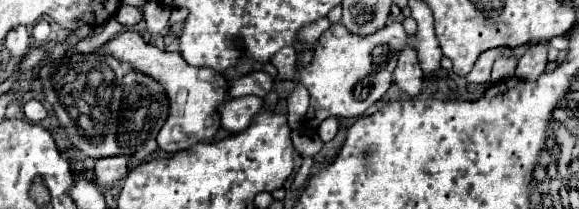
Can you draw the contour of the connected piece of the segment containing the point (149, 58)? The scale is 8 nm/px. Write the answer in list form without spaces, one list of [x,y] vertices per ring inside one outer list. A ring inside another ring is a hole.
[[[135,31],[119,33],[115,39],[107,41],[99,51],[119,59],[121,63],[127,63],[131,69],[135,69],[139,73],[145,73],[147,77],[155,79],[165,89],[165,95],[169,101],[169,117],[157,135],[159,149],[163,149],[165,153],[175,153],[175,151],[187,149],[195,143],[213,139],[213,135],[219,129],[219,123],[213,127],[207,127],[205,117],[211,111],[215,111],[217,105],[221,105],[227,97],[227,79],[223,75],[219,75],[211,69],[191,67],[189,63],[185,63],[185,59],[179,53],[161,51],[161,49],[145,43],[143,37]],[[207,79],[213,79],[213,81],[207,81]],[[181,97],[185,97],[183,111],[181,111]]]

